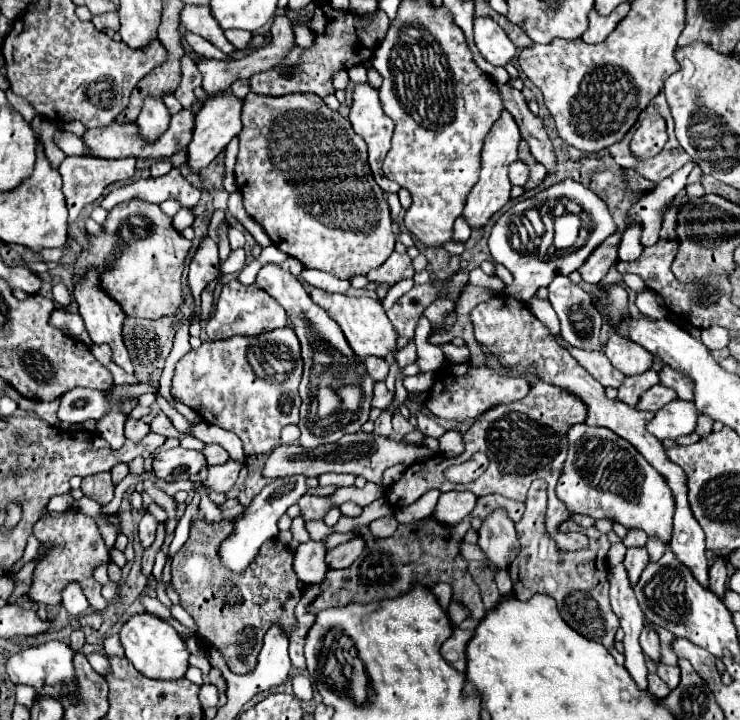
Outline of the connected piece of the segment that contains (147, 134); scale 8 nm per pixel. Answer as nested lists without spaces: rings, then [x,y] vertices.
[[[147,100],[135,124],[145,140],[157,140],[159,136],[163,136],[161,132],[167,130],[169,118],[171,116],[161,100]]]

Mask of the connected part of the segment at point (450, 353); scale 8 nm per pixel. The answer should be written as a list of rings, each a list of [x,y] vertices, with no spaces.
[[[447,343],[439,346],[445,353],[447,359],[454,363],[464,363],[467,362],[470,356],[469,349],[467,345],[463,347],[456,347],[452,343]]]

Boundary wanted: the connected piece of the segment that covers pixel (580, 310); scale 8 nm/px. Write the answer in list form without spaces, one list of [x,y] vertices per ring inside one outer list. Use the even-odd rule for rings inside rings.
[[[557,276],[549,286],[549,302],[553,310],[557,312],[561,320],[561,336],[565,342],[569,342],[575,348],[585,348],[585,350],[599,350],[599,332],[603,326],[603,316],[593,308],[591,304],[591,294],[583,290],[581,286],[573,284],[567,276]]]

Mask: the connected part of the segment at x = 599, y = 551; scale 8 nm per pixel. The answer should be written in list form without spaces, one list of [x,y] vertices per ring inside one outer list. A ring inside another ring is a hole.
[[[535,480],[527,492],[525,514],[515,524],[521,540],[521,552],[511,562],[509,574],[513,580],[513,594],[519,600],[527,600],[529,596],[541,592],[555,598],[557,608],[563,620],[577,630],[581,636],[601,642],[619,664],[625,662],[623,654],[615,650],[615,632],[619,628],[619,620],[609,604],[609,566],[607,566],[607,550],[609,540],[603,532],[595,528],[583,528],[583,534],[589,536],[589,546],[581,552],[559,552],[555,542],[545,532],[545,506],[547,506],[547,482]]]

